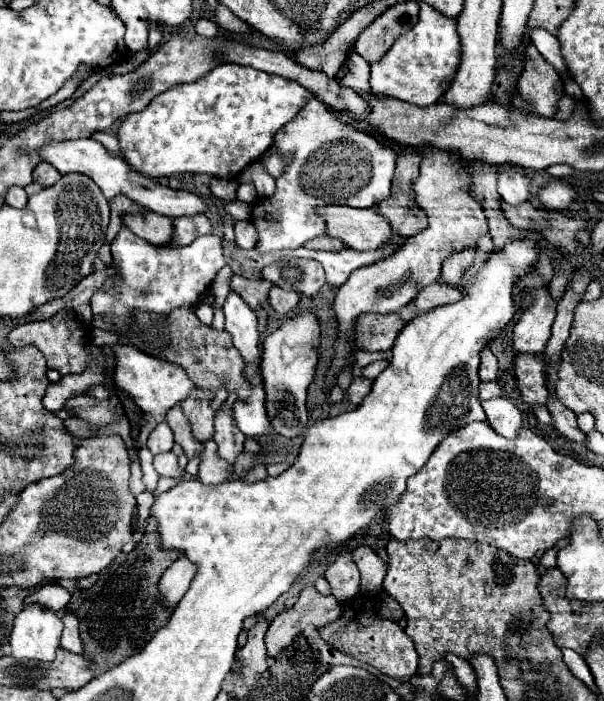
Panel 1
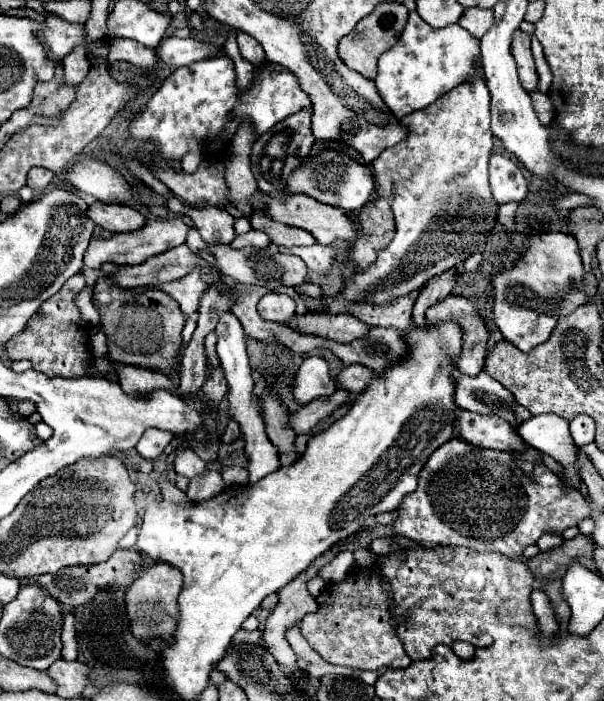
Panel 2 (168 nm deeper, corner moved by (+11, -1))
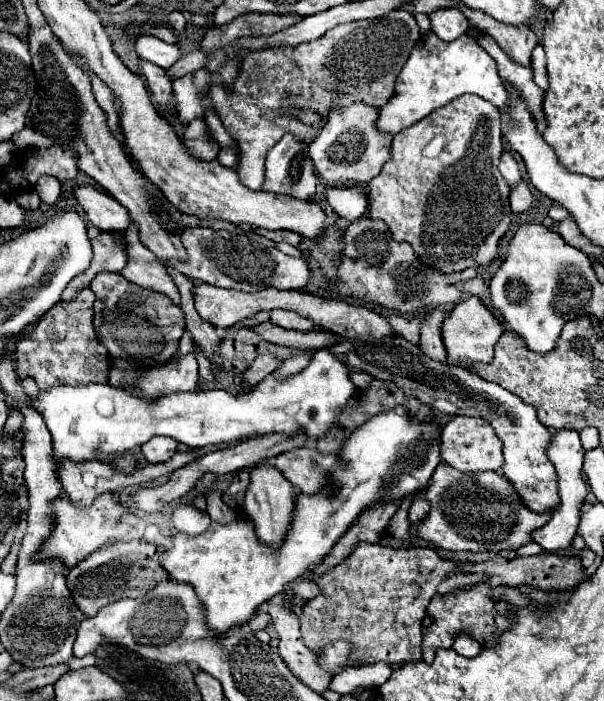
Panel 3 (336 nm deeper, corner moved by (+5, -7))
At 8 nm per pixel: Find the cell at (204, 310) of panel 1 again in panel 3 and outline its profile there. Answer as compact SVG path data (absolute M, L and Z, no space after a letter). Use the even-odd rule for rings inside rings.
M196 351L198 353L198 363L200 363L200 379L202 381L206 381L206 383L214 383L214 373L212 373L212 363L200 353L200 351Z

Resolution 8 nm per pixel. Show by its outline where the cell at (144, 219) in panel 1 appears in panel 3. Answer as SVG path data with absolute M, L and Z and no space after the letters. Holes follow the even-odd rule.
M76 185L74 197L84 209L88 221L100 231L126 231L130 225L128 211L108 193L92 185Z

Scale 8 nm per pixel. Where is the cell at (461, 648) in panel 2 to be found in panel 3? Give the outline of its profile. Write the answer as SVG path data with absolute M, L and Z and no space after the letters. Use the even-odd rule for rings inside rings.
M458 633L456 639L454 639L452 649L458 651L458 655L462 655L462 657L476 657L482 647L480 647L480 643L474 641L468 633Z

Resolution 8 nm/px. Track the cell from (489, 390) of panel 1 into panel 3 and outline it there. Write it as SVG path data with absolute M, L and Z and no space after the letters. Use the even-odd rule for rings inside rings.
M398 335L384 337L380 341L354 341L354 347L342 355L342 359L348 363L348 367L370 373L376 379L396 381L406 395L418 397L434 411L486 419L504 445L506 463L502 465L502 475L512 483L522 503L534 513L548 513L560 505L558 475L546 455L552 435L546 425L538 421L536 409L524 403L518 395L502 389L498 383L478 379L476 373L464 367L432 361L420 351L418 345L410 345Z

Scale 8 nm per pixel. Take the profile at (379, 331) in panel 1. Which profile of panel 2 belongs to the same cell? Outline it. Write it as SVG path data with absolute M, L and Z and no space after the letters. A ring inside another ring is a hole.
M306 313L304 317L294 317L288 325L300 333L326 337L336 343L352 343L354 339L366 337L370 331L370 325L350 313Z

